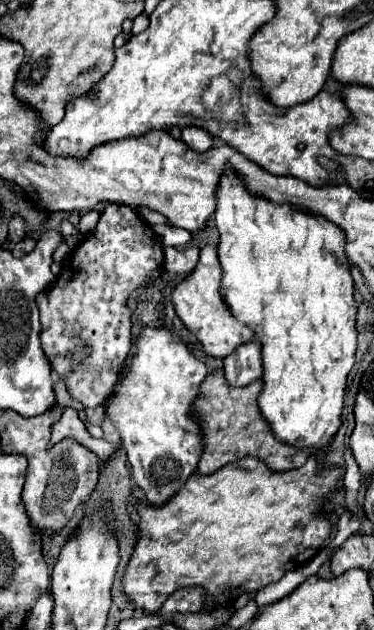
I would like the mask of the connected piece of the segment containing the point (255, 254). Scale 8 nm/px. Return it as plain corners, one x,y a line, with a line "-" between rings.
225,167
215,195
217,209
213,217
221,235
217,247
223,267
221,291
235,319
251,327
263,345
265,389
259,395
263,417
271,423
277,439
295,447
309,447
313,455
319,455
341,427
347,375
355,363
357,347
355,281
345,255
345,233
329,219
321,219
321,215
309,215
287,203
269,203
269,199
249,195
231,167

